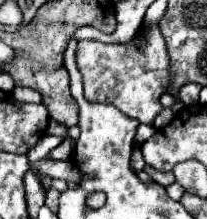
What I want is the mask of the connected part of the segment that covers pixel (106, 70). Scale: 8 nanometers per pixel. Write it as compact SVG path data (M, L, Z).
M155 25L149 35L139 33L137 39L129 45L109 45L101 41L79 41L77 43L77 67L83 77L83 95L91 103L113 103L127 117L137 119L139 123L153 125L153 119L161 113L159 95L171 81L169 57Z

